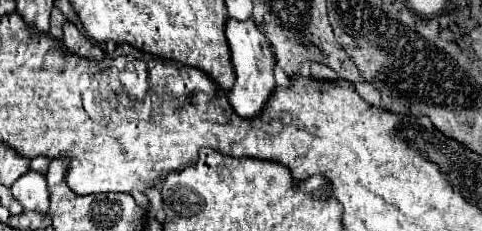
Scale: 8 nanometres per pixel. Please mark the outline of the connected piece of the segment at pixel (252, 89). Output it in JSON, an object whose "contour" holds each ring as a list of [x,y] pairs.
{"contour":[[[228,18],[226,36],[228,36],[226,40],[228,40],[228,46],[230,46],[232,66],[236,70],[236,84],[228,92],[228,100],[230,100],[232,108],[236,110],[236,114],[240,114],[240,118],[252,120],[252,118],[262,114],[268,98],[272,96],[272,92],[276,92],[274,54],[270,50],[268,40],[260,34],[260,30],[256,28],[256,24],[252,20],[238,22],[238,20],[230,20]]]}

